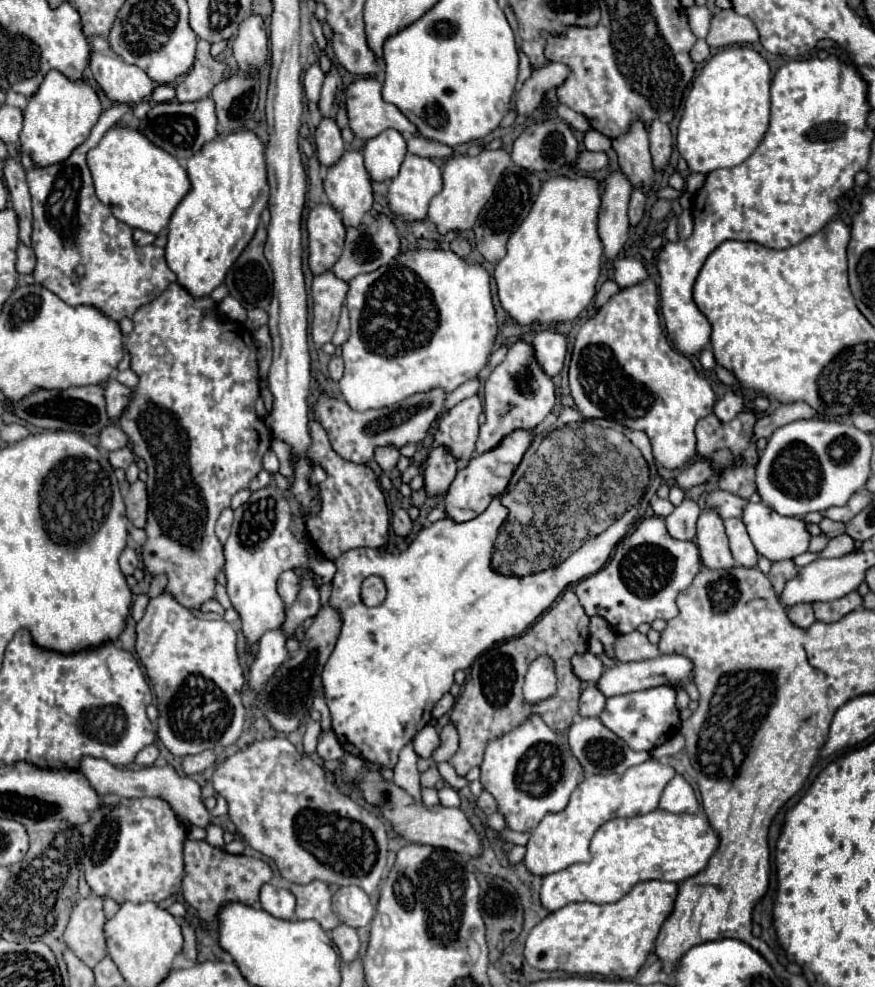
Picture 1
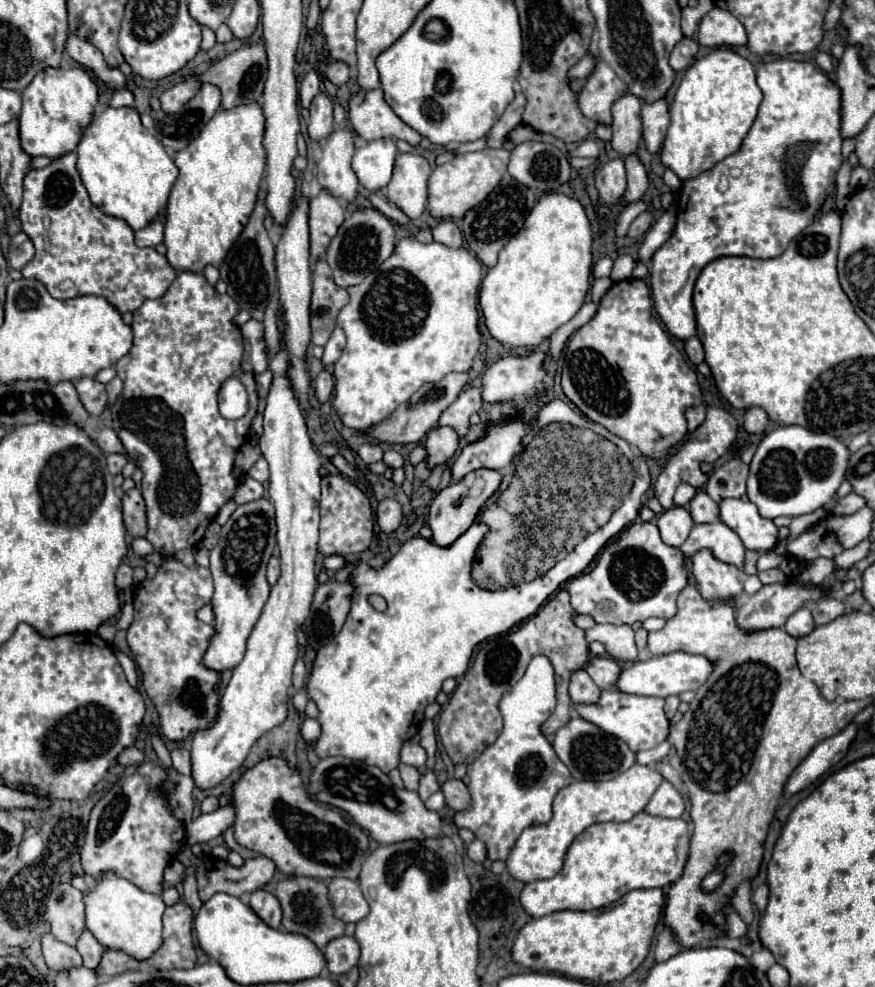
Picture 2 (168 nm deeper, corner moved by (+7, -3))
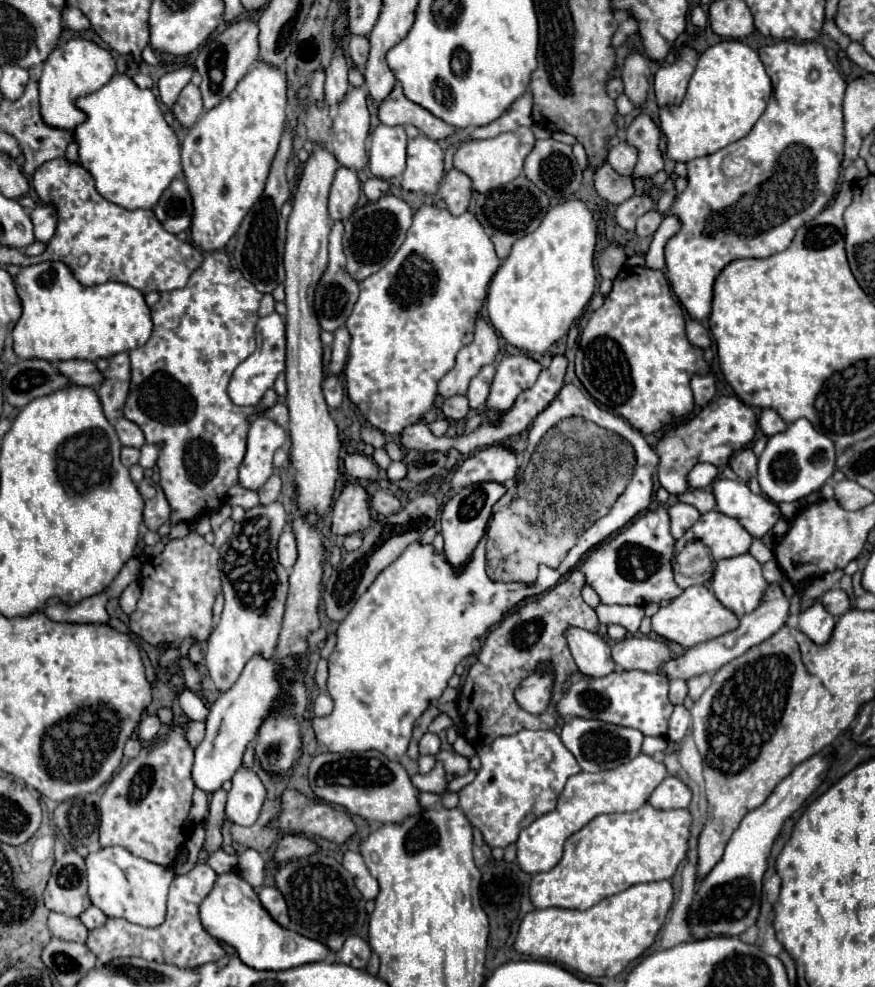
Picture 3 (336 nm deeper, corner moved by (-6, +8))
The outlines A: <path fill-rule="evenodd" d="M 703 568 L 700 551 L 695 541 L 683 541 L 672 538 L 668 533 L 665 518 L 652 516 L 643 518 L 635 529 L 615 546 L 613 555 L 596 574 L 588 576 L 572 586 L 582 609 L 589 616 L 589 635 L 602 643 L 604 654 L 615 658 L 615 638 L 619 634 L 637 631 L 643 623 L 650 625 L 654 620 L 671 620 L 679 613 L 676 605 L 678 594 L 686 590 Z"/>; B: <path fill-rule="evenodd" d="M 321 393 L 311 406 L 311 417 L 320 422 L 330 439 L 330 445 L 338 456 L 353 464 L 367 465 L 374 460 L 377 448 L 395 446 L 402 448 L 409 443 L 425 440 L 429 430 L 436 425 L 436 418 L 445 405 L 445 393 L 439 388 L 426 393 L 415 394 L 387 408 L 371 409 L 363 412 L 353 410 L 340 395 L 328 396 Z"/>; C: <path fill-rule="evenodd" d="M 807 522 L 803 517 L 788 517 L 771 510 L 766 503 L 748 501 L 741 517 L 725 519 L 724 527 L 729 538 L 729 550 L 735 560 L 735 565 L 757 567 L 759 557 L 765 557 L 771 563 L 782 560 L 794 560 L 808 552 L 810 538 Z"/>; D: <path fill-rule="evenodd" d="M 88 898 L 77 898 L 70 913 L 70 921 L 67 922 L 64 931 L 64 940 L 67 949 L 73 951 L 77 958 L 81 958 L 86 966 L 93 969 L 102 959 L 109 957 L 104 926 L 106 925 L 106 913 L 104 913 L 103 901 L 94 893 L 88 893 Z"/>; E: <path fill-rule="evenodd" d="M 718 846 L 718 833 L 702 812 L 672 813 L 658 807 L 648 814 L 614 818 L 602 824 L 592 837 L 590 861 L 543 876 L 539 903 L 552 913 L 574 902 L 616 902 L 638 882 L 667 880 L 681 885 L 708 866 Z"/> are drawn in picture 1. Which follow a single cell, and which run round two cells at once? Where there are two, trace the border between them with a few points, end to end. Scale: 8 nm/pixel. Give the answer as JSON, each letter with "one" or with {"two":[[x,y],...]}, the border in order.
{"A":{"two":[[589,619],[594,615],[600,616],[617,634]]},"B":"one","C":{"two":[[741,517],[740,519],[745,526],[749,540],[759,556]]},"D":"one","E":"one"}

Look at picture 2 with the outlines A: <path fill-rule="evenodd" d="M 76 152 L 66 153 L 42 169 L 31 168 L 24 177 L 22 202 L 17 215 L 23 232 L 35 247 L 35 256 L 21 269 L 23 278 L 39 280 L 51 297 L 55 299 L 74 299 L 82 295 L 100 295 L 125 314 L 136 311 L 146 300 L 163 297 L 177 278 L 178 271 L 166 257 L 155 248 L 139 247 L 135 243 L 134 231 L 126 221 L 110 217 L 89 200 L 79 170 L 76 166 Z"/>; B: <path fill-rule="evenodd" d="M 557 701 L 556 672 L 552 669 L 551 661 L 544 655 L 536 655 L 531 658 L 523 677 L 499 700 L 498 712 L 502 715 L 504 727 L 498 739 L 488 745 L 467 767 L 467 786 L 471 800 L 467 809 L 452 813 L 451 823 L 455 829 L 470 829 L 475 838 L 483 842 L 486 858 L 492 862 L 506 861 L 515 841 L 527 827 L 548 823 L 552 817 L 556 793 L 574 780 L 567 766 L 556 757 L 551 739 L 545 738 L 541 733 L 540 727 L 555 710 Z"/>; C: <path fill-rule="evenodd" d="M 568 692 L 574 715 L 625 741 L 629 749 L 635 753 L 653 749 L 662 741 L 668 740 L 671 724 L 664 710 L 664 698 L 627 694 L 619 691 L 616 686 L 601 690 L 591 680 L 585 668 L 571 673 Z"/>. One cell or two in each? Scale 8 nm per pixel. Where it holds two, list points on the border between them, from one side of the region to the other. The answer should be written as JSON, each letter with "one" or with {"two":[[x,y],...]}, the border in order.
{"A":"one","B":"one","C":{"two":[[601,690],[598,699],[593,703],[572,704]]}}

